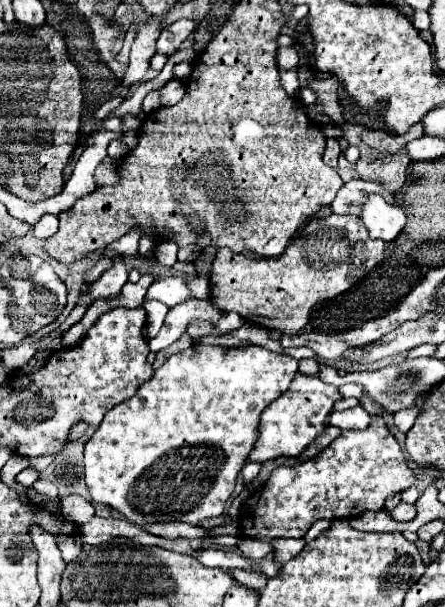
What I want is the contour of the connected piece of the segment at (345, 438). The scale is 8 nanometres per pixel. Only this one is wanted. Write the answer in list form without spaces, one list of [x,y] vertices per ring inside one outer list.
[[[370,415],[372,423],[364,431],[342,431],[326,449],[316,457],[296,465],[278,467],[272,471],[266,485],[254,491],[240,509],[240,529],[244,537],[254,537],[260,541],[272,541],[276,537],[304,537],[304,533],[318,519],[350,519],[364,511],[378,511],[384,507],[384,499],[392,493],[402,493],[404,489],[416,485],[416,471],[408,465],[406,455],[398,439],[390,433],[384,415]]]

